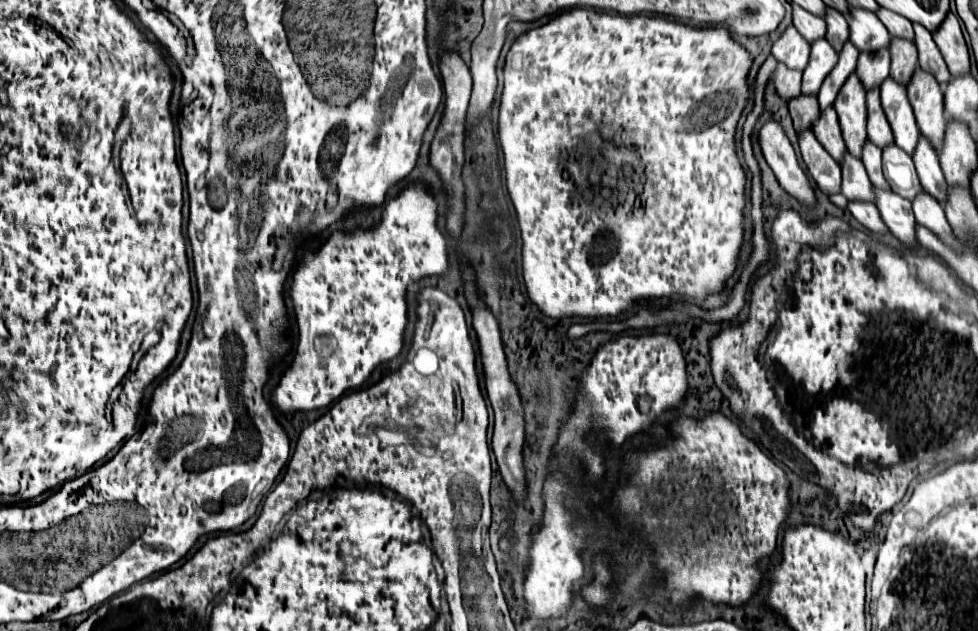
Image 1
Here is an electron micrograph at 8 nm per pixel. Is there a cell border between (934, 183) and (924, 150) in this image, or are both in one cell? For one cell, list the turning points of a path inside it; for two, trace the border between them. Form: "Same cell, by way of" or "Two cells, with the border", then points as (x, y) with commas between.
Same cell, by way of (924, 171)

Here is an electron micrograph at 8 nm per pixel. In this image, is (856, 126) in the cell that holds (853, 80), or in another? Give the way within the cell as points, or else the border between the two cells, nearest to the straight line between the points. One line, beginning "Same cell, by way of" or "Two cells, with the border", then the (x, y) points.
Same cell, by way of (856, 118)

